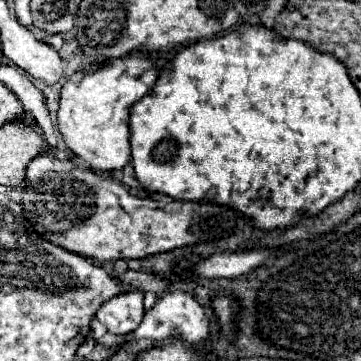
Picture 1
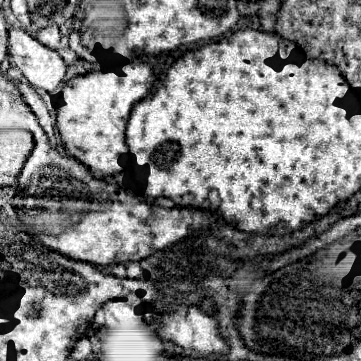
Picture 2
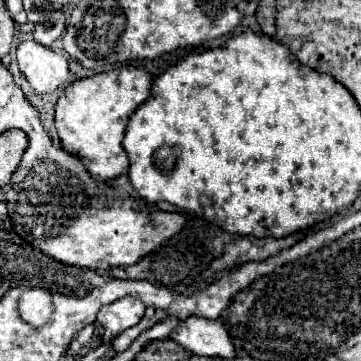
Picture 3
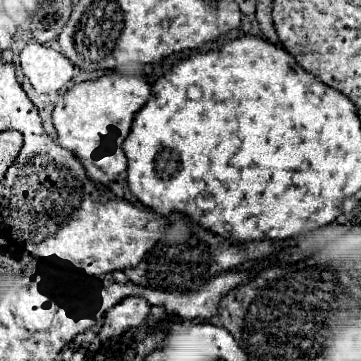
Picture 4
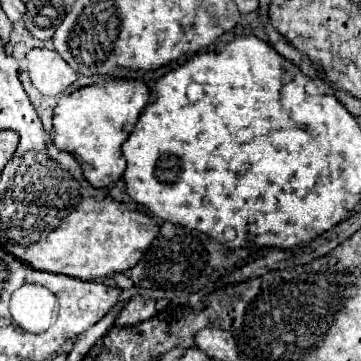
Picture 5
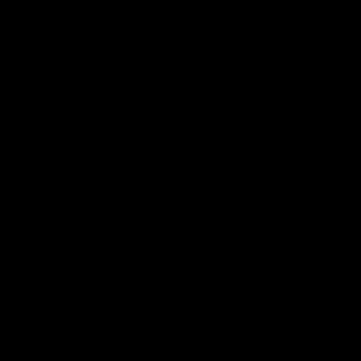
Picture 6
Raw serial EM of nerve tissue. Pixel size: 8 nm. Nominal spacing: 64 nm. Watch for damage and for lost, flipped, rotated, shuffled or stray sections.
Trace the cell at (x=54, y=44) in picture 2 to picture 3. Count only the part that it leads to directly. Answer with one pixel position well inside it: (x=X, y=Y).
(x=47, y=36)

